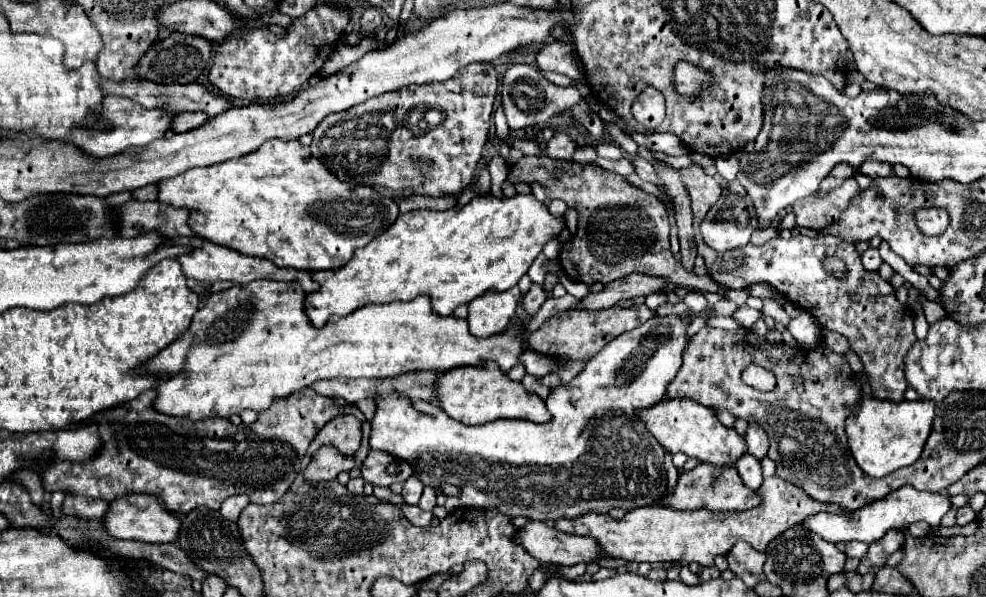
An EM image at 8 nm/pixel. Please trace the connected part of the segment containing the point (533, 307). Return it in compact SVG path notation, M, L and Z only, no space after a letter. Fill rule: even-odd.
M534 283L534 285L530 287L530 291L524 295L522 305L524 305L524 311L526 311L528 315L534 315L544 301L546 301L546 293L544 293L542 285L536 285L536 283Z

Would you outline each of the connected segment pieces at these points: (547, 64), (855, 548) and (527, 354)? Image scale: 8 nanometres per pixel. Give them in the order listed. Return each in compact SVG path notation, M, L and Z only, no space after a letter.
M552 41L544 45L540 53L536 53L536 65L542 71L556 71L568 75L570 79L584 79L578 55L570 45L560 41Z
M848 541L846 543L846 555L854 557L854 559L862 559L866 555L866 549L868 549L868 545L864 545L860 541Z
M524 349L524 353L520 355L520 363L524 365L526 373L534 375L534 377L544 377L550 371L554 371L554 361L550 357L530 351L530 349Z

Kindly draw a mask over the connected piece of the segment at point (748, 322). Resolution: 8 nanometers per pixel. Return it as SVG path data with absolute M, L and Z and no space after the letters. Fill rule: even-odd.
M744 305L744 307L738 307L734 313L732 313L732 319L736 319L742 327L752 327L758 319L760 319L760 311L756 311L756 309L750 309L748 305Z

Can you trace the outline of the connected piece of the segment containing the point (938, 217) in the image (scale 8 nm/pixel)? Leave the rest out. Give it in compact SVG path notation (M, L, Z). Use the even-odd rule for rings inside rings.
M932 207L932 209L918 209L914 213L914 221L918 231L922 231L924 235L940 235L948 227L950 217L944 209Z

